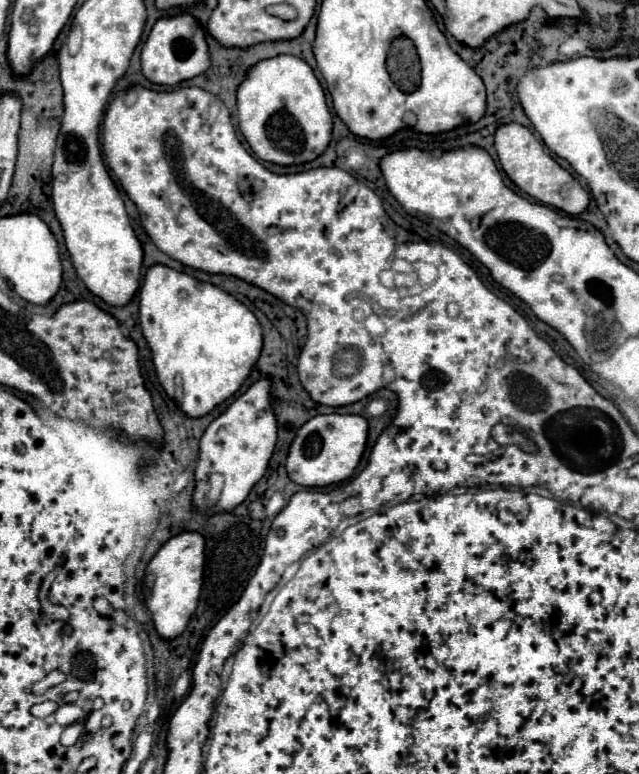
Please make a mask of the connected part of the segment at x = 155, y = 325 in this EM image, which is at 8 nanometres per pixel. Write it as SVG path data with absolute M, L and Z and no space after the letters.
M162 264L148 268L144 276L144 284L140 288L140 326L150 346L160 386L190 418L206 416L218 404L234 396L250 376L262 350L260 322L242 302L214 284L198 282L184 272L176 272Z

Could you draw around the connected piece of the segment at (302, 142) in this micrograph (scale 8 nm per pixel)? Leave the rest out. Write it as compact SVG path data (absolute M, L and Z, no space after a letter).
M280 54L256 62L246 72L246 78L242 80L242 86L238 86L236 96L238 96L238 128L258 158L280 166L290 166L310 162L326 150L332 134L332 114L326 106L326 96L314 70L302 58Z

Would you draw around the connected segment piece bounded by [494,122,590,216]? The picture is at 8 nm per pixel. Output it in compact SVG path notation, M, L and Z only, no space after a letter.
M502 124L496 130L496 140L494 140L494 148L498 152L498 160L502 170L508 174L508 178L526 194L534 196L538 202L542 204L550 204L570 216L578 216L580 212L584 212L588 208L588 192L580 186L580 182L568 172L564 170L542 146L542 142L538 142L534 138L534 134L522 126L522 124Z

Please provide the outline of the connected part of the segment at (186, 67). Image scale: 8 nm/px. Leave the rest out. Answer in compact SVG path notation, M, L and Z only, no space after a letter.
M190 14L162 16L152 26L152 32L142 48L142 72L154 84L174 86L182 80L190 80L198 74L204 74L210 66L210 52L206 44L206 34L200 22Z

